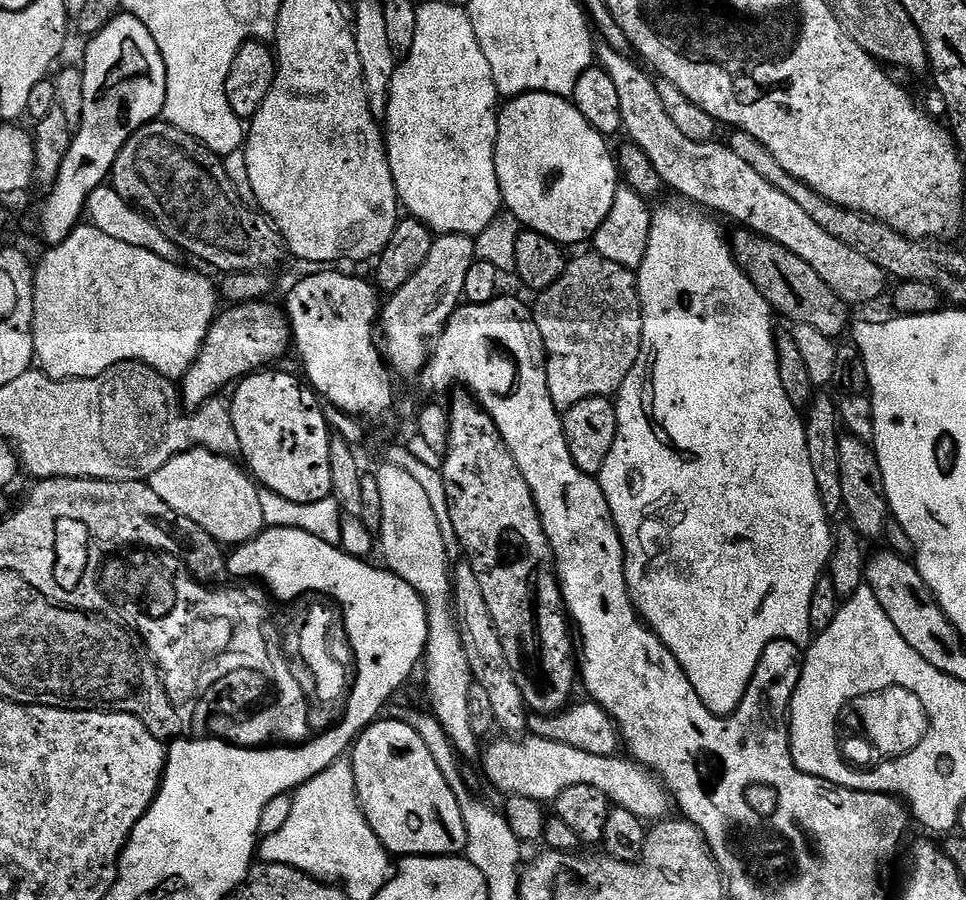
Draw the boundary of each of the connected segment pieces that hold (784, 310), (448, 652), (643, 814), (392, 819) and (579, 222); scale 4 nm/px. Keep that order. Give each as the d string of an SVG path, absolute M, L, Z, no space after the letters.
M751 230L736 231L740 232L734 233L733 236L731 233L730 236L730 247L733 256L736 257L736 264L746 274L746 278L750 278L750 282L754 282L758 294L762 294L762 298L766 298L773 313L777 317L785 316L786 319L792 320L793 325L811 326L813 330L819 330L822 334L840 338L840 335L848 328L850 308L844 303L841 296L834 294L834 290L830 290L830 286L826 286L826 282L822 282L822 278L818 278L818 270L814 270L814 266L802 262L802 258L798 258L798 254L786 250L786 246L782 246L770 238L759 236L757 232Z
M380 464L380 472L375 473L378 491L382 494L382 526L378 533L380 548L384 551L383 563L389 572L402 582L410 582L414 590L424 600L428 611L428 704L436 721L446 730L452 747L465 761L481 755L482 740L470 727L470 712L466 702L470 699L472 671L466 662L466 650L456 629L456 618L452 607L452 582L450 561L446 546L442 543L442 530L438 530L438 518L430 506L428 495L413 475L399 466Z
M531 734L500 739L504 740L493 739L493 744L483 749L482 761L485 778L503 794L555 802L558 794L570 786L598 786L598 790L602 790L602 794L606 794L606 798L615 807L630 810L630 814L639 820L659 822L669 815L670 796L664 785L643 764L631 758L620 754L586 754L586 750L574 750L574 746Z
M398 718L384 719L369 724L350 749L356 793L366 822L393 857L460 856L466 846L466 822L462 818L458 798L454 798L454 790L450 790L450 782L446 782L446 774L438 770L434 754L426 750L426 742L418 738L412 727Z
M523 92L521 96L511 97L505 104L508 105L505 108L503 105L496 117L498 122L498 138L496 139L496 157L494 158L494 166L496 167L498 182L500 183L500 199L503 207L507 211L513 212L527 231L540 233L561 246L578 244L584 240L589 241L594 233L598 231L599 227L602 226L606 216L610 214L618 189L618 160L614 152L608 149L609 141L598 130L594 130L594 126L590 126L590 122L586 122L586 118L582 118L582 114L577 110L576 105L572 103L571 99L555 96L554 94L546 94L545 92Z

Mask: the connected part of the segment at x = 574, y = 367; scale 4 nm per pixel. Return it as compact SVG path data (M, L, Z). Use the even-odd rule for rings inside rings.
M597 254L567 261L562 278L535 297L534 315L538 334L542 334L548 389L557 410L567 410L582 398L611 397L619 393L624 379L640 360L640 343L644 337L644 309L640 307L640 291L636 288L637 273L617 262L606 261Z

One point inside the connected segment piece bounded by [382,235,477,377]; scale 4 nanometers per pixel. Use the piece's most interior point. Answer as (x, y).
(416, 315)

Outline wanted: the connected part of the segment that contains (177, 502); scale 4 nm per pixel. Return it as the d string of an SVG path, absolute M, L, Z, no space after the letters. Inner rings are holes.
M191 448L189 452L170 458L170 462L152 476L150 483L154 494L158 494L166 506L178 510L178 514L190 518L190 522L198 522L198 526L202 526L202 530L206 530L206 534L213 536L221 546L239 546L259 536L266 525L259 501L260 488L251 475L236 463L231 456L219 456L205 448Z

